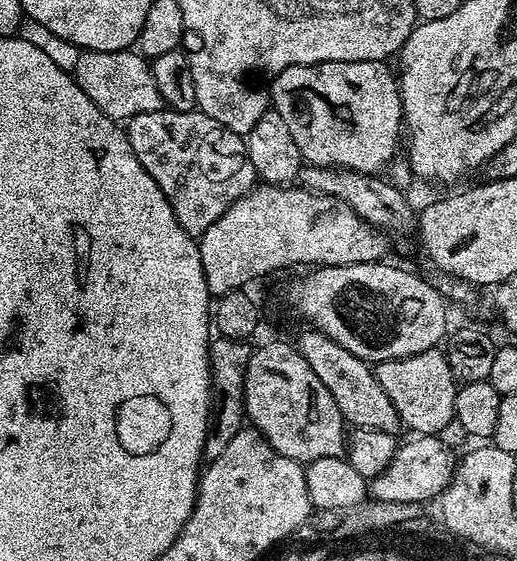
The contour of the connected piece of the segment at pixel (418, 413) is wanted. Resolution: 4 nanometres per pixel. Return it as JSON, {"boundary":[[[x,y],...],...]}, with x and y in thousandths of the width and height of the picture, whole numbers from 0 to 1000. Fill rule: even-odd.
{"boundary":[[[841,619],[828,626],[812,626],[795,636],[776,636],[764,643],[735,643],[721,652],[735,690],[758,711],[758,725],[766,725],[772,752],[785,758],[809,775],[843,775],[868,750],[878,749],[878,713],[886,702],[882,681],[874,668],[874,654],[867,654],[867,640],[853,620]]]}

